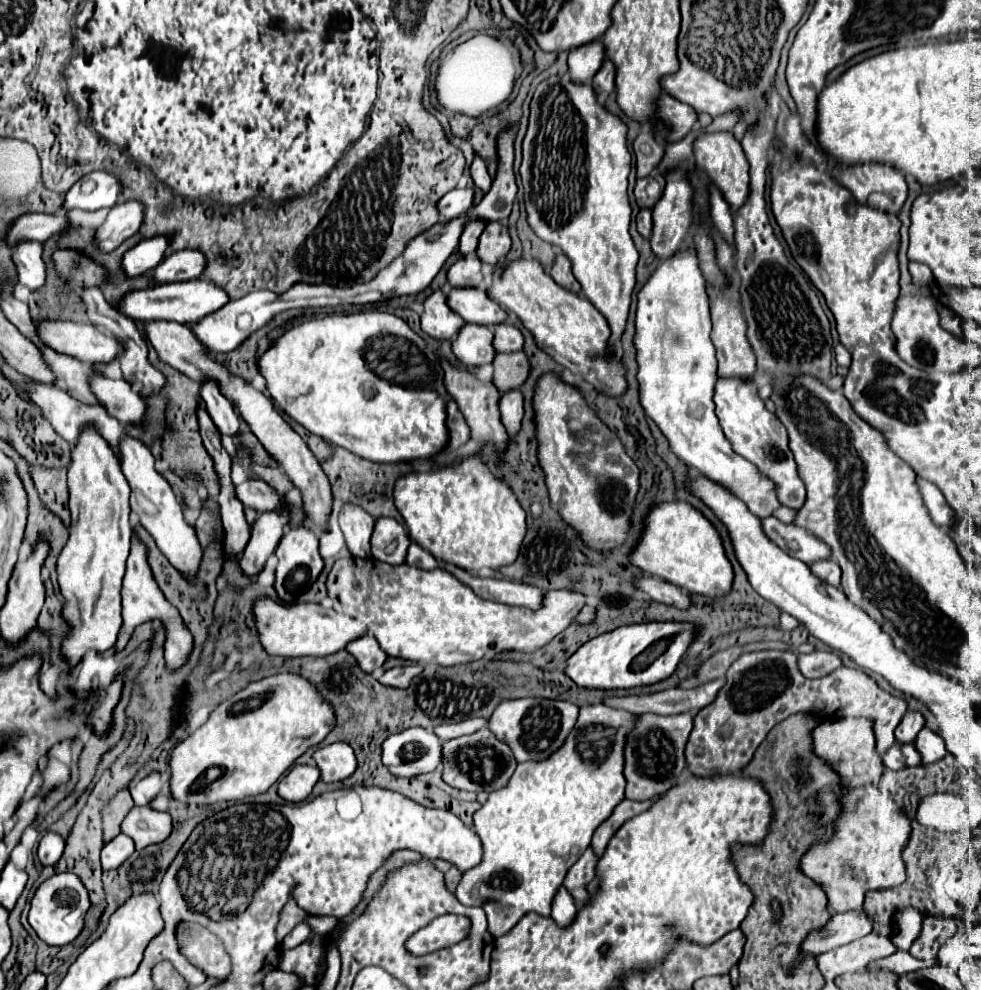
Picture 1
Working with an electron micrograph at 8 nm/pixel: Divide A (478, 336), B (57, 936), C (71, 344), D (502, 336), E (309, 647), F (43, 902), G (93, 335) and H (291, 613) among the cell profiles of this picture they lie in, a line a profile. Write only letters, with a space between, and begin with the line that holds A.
A
B F
C G
D
E H

